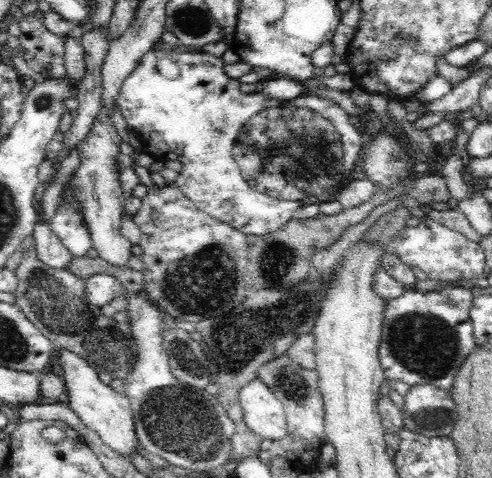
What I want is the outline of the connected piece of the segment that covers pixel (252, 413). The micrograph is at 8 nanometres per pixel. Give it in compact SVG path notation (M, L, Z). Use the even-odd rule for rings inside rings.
M254 379L239 393L244 423L262 439L276 441L287 434L283 403L276 399L268 386Z

